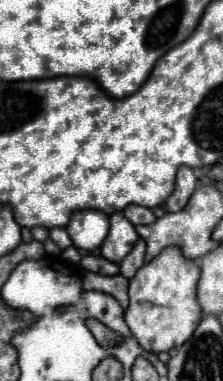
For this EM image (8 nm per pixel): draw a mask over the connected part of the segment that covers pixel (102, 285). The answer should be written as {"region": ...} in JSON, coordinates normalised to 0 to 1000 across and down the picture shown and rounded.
{"region":[[[372,714],[363,735],[372,735],[381,756],[489,772],[534,793],[543,808],[570,808],[570,751],[578,751],[570,730],[552,730],[534,719],[525,724],[462,724],[462,719],[426,719],[426,714]]]}

